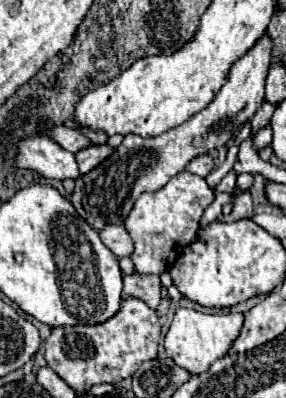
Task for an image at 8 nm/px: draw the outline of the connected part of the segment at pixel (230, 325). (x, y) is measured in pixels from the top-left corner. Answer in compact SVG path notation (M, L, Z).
M178 308L172 320L172 326L164 338L166 354L190 374L200 374L210 368L212 362L226 356L232 342L238 338L242 328L242 314L204 314L192 308Z

